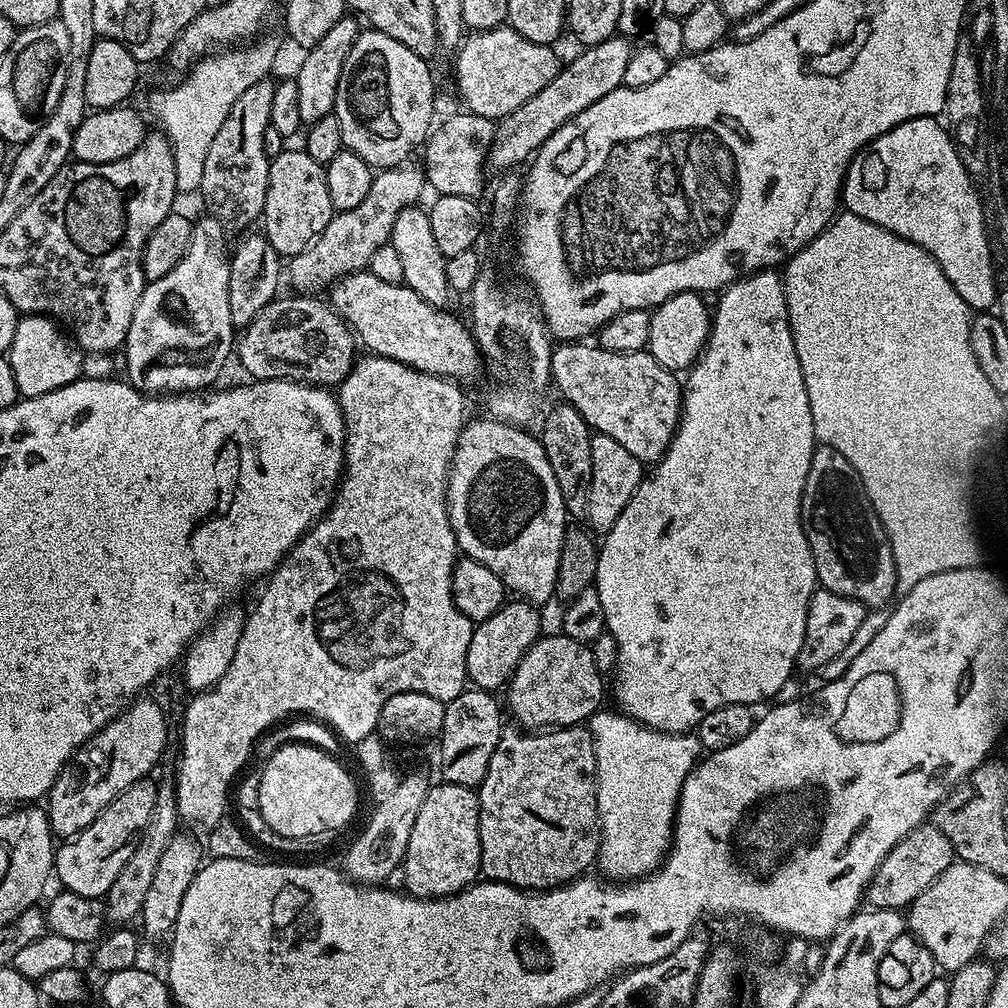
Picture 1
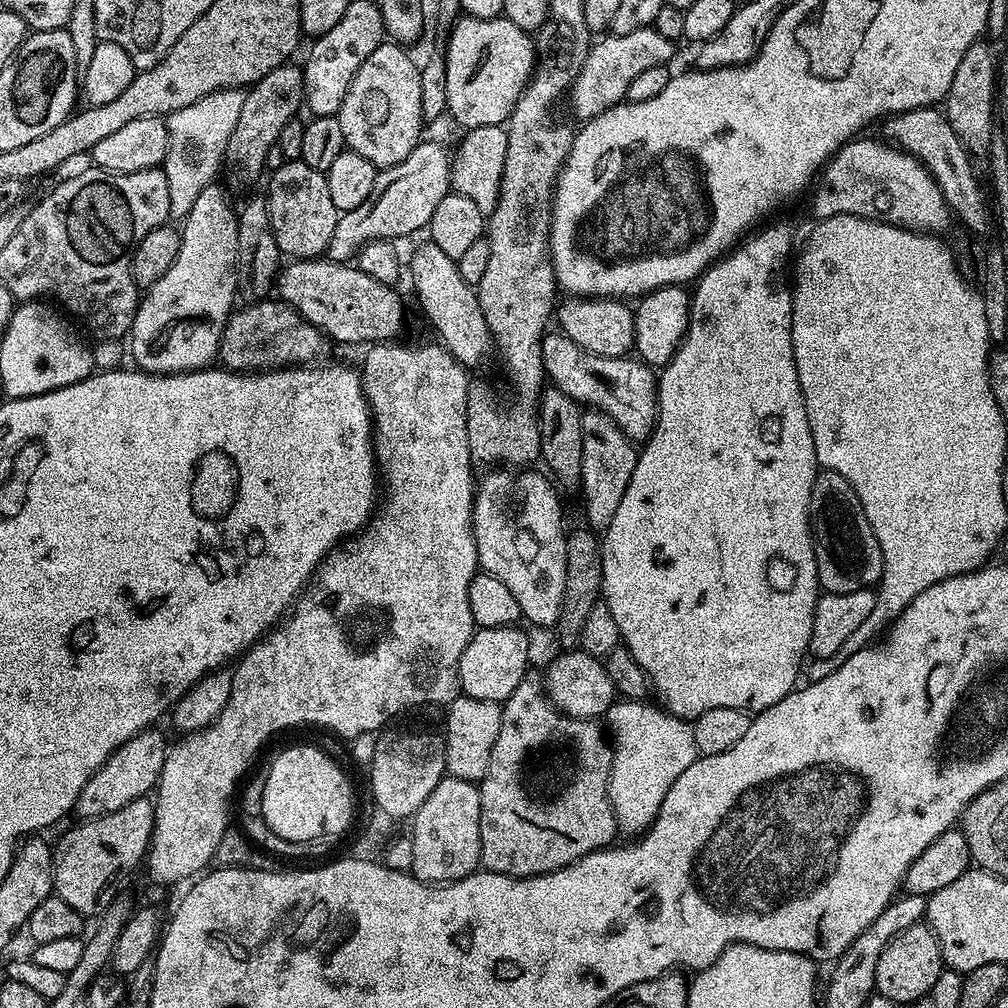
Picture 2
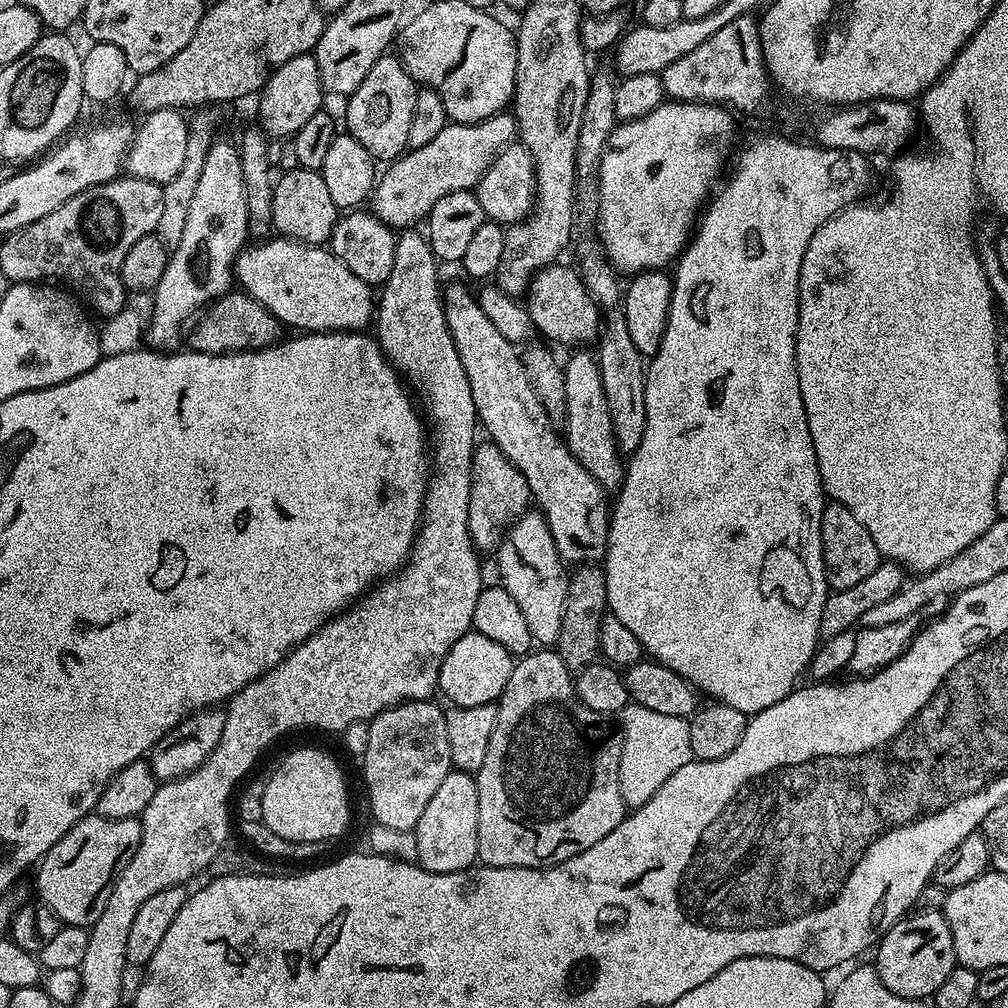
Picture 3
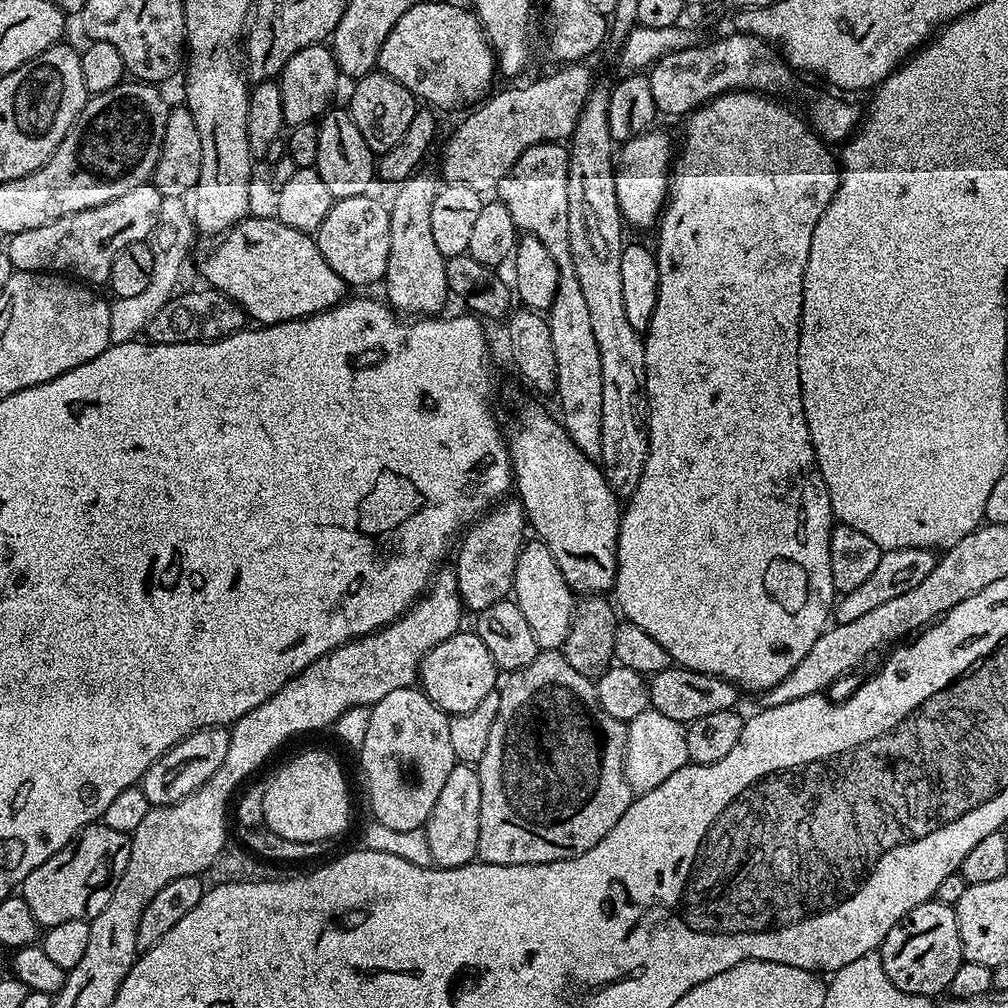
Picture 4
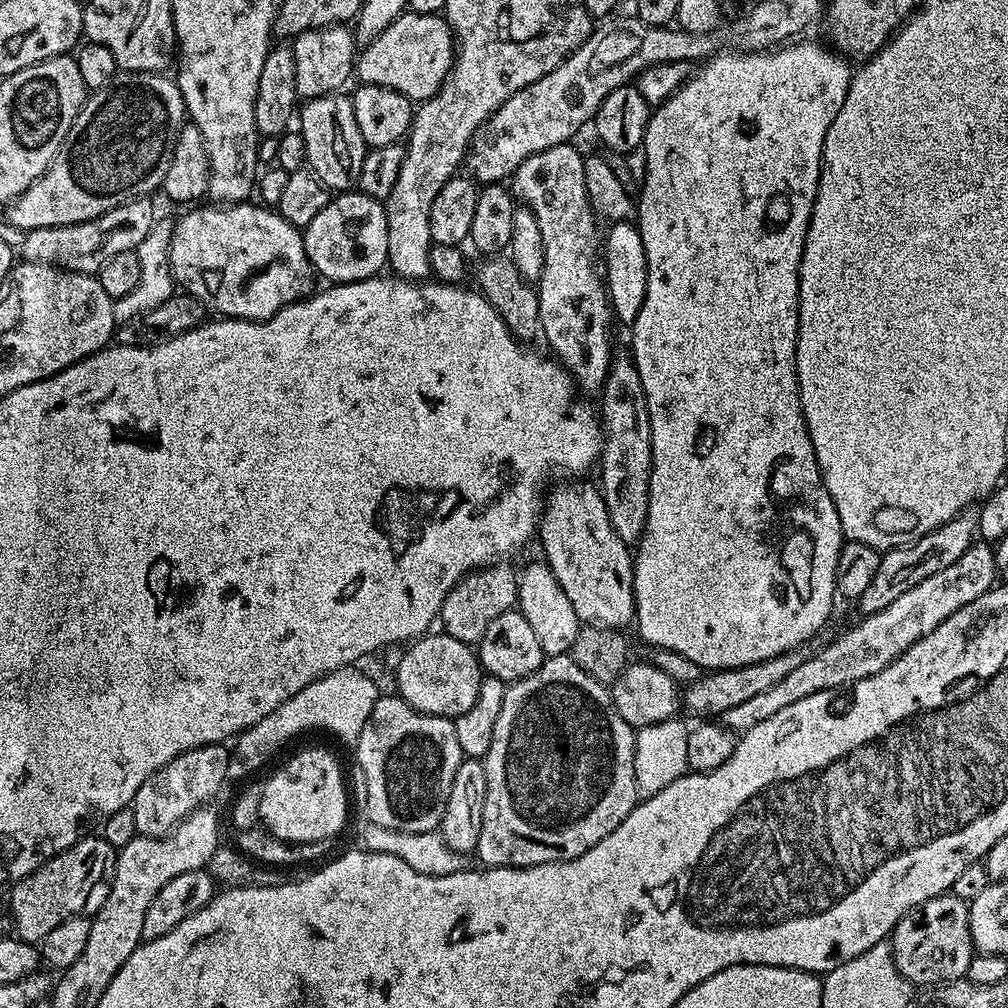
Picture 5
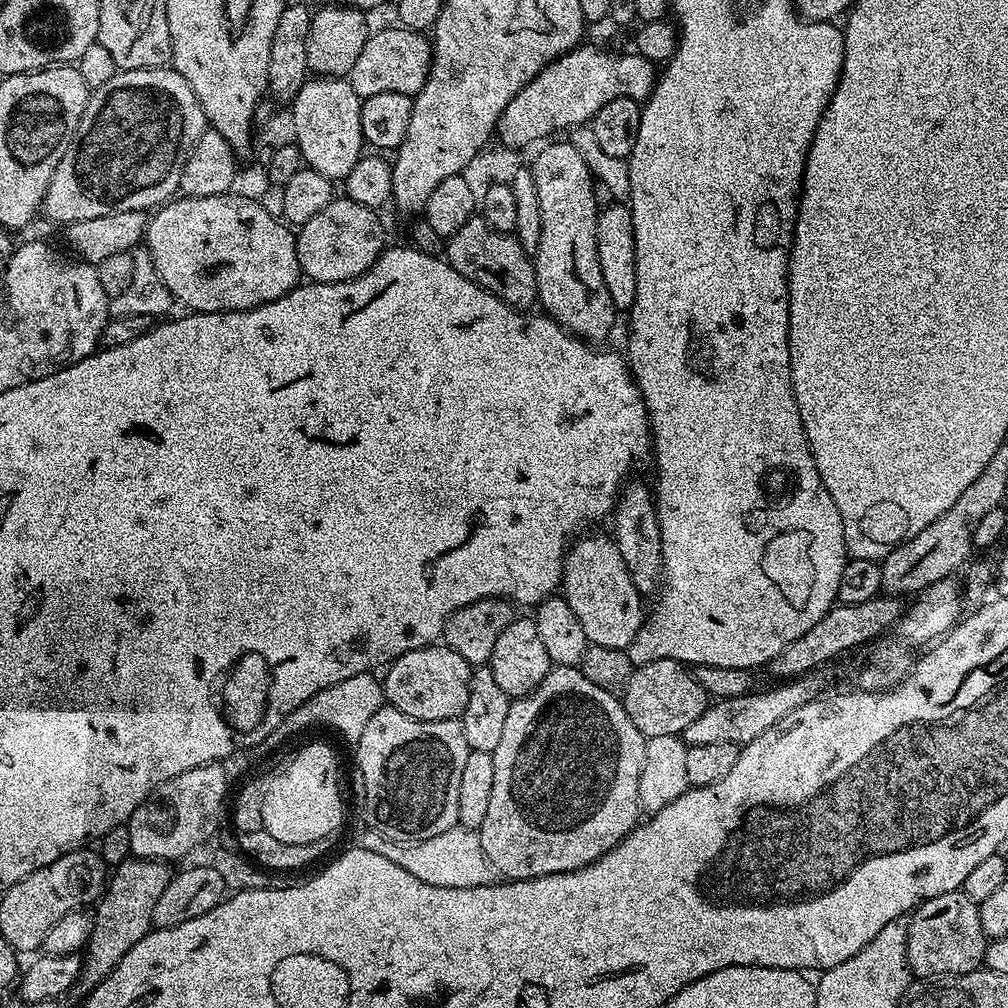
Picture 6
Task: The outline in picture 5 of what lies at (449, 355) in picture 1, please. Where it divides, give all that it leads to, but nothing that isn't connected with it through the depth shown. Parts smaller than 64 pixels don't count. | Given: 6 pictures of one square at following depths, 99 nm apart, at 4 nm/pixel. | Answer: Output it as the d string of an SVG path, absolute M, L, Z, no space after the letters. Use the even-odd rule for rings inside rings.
M237 202L227 206L212 206L216 208L200 208L204 206L192 206L187 209L188 212L179 221L175 221L172 230L172 242L170 244L170 266L172 267L172 279L177 285L180 284L185 293L200 300L209 309L212 308L213 313L219 314L224 318L234 320L268 320L271 316L275 316L278 310L282 310L286 306L290 306L294 302L304 299L306 296L311 296L314 291L314 273L312 264L306 258L306 250L304 249L304 237L301 229L296 228L290 222L286 222L286 218L280 216L279 211L273 210L268 206L261 206L259 203L253 202Z

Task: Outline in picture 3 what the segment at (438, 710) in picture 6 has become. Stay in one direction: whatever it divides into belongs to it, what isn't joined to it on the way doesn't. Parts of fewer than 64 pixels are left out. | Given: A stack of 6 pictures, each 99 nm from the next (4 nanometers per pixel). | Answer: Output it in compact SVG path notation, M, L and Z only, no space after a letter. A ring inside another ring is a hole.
M469 630L465 636L458 638L458 642L454 642L454 646L450 646L446 658L442 658L442 666L438 674L439 695L444 695L449 700L447 703L457 708L496 704L499 701L502 690L506 690L506 682L510 682L513 663L514 657L511 652L506 650L506 646L498 646L498 642L493 642L491 638L486 638L486 634Z

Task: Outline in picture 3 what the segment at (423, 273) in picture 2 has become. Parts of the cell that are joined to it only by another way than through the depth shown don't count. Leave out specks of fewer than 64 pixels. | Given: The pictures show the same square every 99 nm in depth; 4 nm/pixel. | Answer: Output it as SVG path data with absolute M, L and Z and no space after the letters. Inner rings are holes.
M452 284L449 288L447 285L442 295L446 326L470 382L479 427L488 431L487 439L496 444L501 454L526 478L535 507L550 526L561 560L572 566L603 561L608 548L610 519L610 500L604 497L606 489L594 482L586 466L570 454L563 435L530 387L517 345L498 334L494 322L482 314L477 297L473 293L471 296L460 284Z

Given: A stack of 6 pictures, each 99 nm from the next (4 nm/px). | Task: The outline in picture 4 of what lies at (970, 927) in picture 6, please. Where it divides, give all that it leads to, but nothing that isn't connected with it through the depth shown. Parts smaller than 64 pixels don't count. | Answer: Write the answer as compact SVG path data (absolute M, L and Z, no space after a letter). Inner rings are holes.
M935 898L914 906L914 910L910 910L910 914L902 917L892 927L890 934L886 934L878 951L890 982L894 982L905 997L947 993L958 966L965 961L955 907L942 904Z

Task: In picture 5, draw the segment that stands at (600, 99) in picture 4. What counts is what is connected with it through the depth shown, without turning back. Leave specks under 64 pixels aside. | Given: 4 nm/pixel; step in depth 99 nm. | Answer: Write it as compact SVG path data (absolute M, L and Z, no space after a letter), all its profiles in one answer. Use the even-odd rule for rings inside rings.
M613 355L608 377L598 399L598 416L602 421L598 487L606 502L606 514L610 514L610 526L618 530L624 544L632 546L644 533L646 510L650 504L652 435L650 410L646 406L642 378L638 378L638 370L631 355Z

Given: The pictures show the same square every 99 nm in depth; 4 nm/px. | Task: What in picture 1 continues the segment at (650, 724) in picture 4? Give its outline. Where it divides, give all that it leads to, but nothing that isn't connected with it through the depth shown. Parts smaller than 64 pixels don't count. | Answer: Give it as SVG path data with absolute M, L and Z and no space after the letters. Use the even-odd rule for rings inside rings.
M601 710L586 727L596 742L596 813L600 815L598 868L612 882L631 882L656 871L674 843L676 807L686 778L702 756L699 739L692 734L655 732L619 711Z

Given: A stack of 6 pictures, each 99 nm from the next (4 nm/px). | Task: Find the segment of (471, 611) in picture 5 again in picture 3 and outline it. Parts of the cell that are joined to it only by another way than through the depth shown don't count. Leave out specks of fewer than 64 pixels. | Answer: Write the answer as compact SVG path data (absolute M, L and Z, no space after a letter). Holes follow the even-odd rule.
M491 441L477 443L472 454L472 485L468 507L468 529L477 553L495 553L513 522L529 511L532 491L522 472L510 463Z

